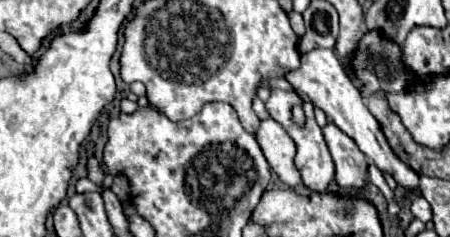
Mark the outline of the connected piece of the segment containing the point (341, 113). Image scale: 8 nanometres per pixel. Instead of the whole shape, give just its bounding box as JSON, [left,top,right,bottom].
[285,54,419,192]

